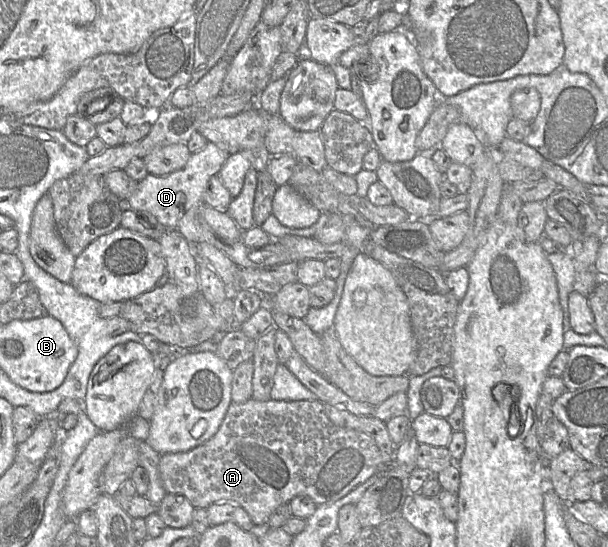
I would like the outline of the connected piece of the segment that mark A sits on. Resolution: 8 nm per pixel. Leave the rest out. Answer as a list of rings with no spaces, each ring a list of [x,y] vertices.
[[[251,398],[244,403],[232,401],[217,433],[207,442],[186,452],[162,454],[159,462],[159,471],[162,486],[166,492],[184,496],[194,508],[207,509],[216,502],[235,502],[248,513],[254,525],[262,525],[268,523],[271,514],[278,506],[283,503],[289,503],[295,496],[306,495],[317,506],[327,502],[334,502],[344,497],[375,473],[379,473],[386,466],[388,466],[388,463],[383,463],[383,455],[371,436],[355,429],[343,428],[333,424],[324,411],[324,404],[319,400],[276,401],[269,399],[268,401],[257,401]]]

